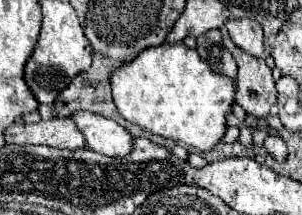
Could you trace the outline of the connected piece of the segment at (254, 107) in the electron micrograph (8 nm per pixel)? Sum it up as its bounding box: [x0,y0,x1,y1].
[224,31,278,117]

